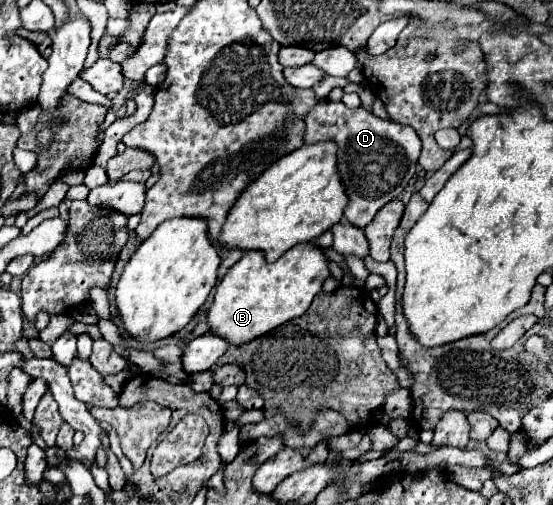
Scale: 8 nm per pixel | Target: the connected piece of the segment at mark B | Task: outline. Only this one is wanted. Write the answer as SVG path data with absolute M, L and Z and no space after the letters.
M312 243L292 247L274 263L264 263L262 251L248 251L228 269L222 283L216 287L214 303L206 313L210 333L224 337L224 341L236 347L258 339L278 325L300 317L310 307L328 275L328 259Z

